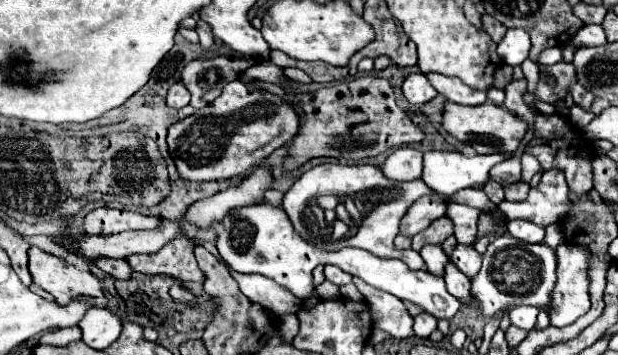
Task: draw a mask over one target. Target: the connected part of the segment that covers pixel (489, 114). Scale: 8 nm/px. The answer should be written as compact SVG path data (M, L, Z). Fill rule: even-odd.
M447 101L445 113L443 113L443 127L447 133L457 137L461 143L471 145L479 155L491 155L491 153L515 153L521 145L525 133L527 133L527 121L513 115L501 105L483 103L477 107L463 107Z

